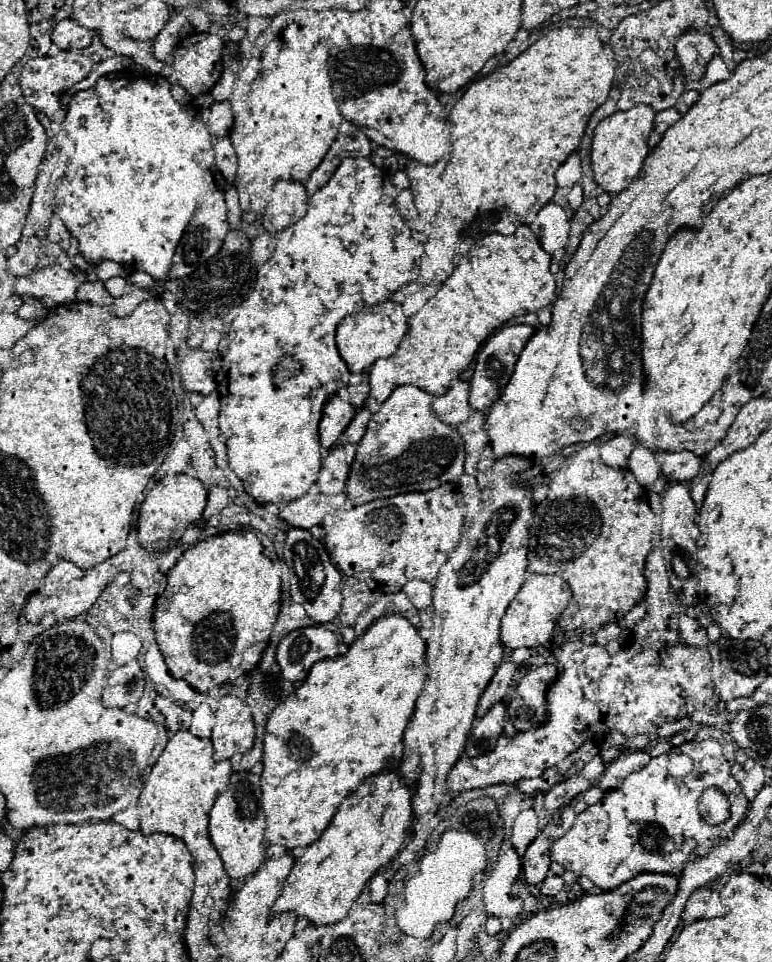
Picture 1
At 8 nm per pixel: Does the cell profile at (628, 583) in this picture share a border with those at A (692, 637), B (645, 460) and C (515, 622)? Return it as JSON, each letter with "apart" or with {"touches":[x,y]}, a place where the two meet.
{"A":"apart","B":{"touches":[635,477]},"C":{"touches":[563,582]}}

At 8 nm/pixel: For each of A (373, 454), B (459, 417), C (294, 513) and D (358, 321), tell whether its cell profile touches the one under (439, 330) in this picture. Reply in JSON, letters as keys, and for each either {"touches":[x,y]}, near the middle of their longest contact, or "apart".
{"A":{"touches":[408,384]},"B":{"touches":[448,388]},"C":"apart","D":{"touches":[397,347]}}

